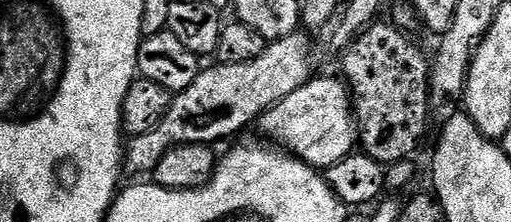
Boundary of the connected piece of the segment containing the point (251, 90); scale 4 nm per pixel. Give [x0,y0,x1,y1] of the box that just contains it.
[124,30,314,173]

